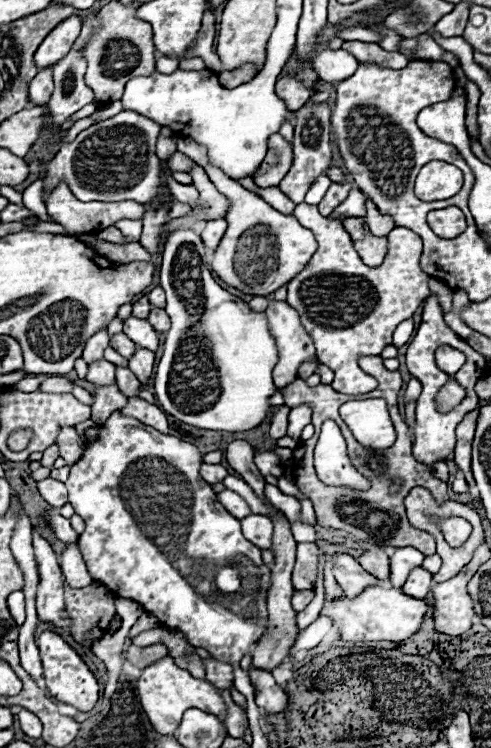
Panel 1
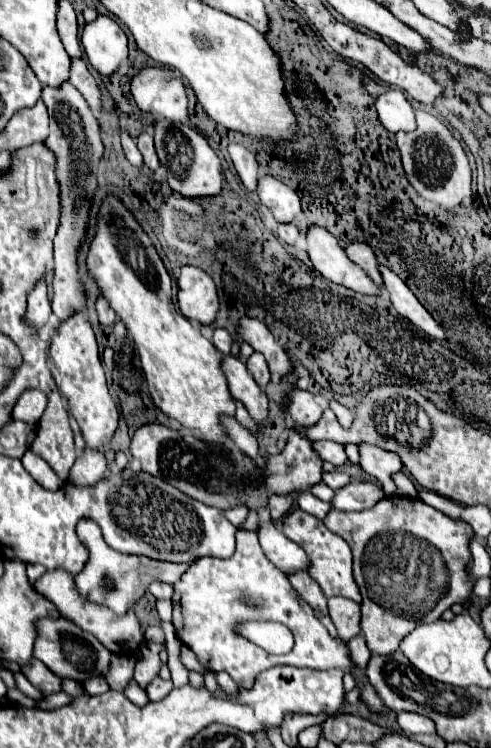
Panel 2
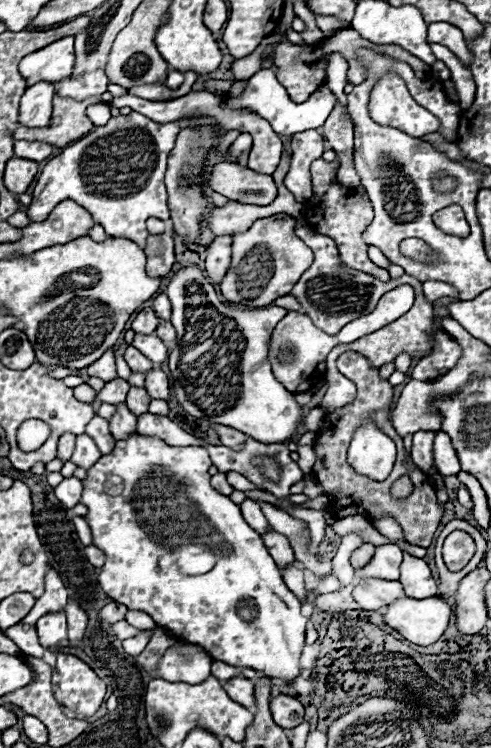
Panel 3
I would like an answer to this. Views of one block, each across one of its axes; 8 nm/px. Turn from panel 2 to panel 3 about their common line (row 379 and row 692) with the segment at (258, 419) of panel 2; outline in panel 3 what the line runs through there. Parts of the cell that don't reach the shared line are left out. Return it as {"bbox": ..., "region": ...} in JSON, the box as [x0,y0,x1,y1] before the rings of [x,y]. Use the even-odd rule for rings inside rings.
{"bbox":[222,676,254,708],"region":[[[236,676],[230,678],[228,682],[222,684],[222,688],[228,692],[228,696],[232,696],[232,700],[236,700],[238,704],[244,704],[246,708],[254,708],[254,684],[244,678],[244,676]]]}

